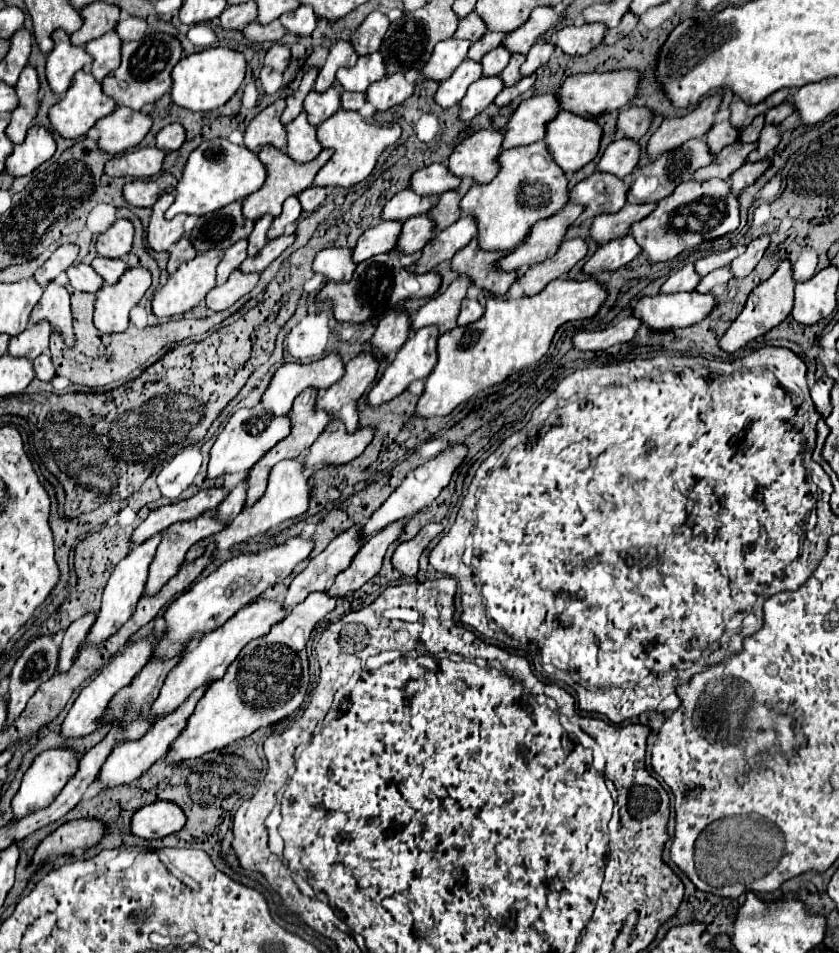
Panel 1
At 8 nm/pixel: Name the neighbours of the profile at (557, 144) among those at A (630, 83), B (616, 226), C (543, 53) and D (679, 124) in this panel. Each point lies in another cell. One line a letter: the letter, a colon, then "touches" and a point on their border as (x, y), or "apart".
A: touches (577, 114)
B: apart
C: apart
D: apart

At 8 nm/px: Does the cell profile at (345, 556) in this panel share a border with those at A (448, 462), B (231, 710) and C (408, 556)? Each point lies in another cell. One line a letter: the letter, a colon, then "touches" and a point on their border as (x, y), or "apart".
A: touches (359, 533)
B: touches (306, 597)
C: apart

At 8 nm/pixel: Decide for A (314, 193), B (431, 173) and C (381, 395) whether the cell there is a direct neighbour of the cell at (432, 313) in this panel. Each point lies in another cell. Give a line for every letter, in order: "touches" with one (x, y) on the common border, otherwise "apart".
A: apart
B: apart
C: touches (427, 326)

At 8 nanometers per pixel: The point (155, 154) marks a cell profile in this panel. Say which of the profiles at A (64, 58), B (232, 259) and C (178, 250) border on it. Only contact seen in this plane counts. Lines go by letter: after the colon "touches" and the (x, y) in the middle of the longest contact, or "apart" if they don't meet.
A: apart
B: apart
C: apart

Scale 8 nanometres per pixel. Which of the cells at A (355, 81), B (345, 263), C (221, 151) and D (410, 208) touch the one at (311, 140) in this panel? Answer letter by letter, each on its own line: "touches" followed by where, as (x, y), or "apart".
A: apart
B: apart
C: apart
D: apart

